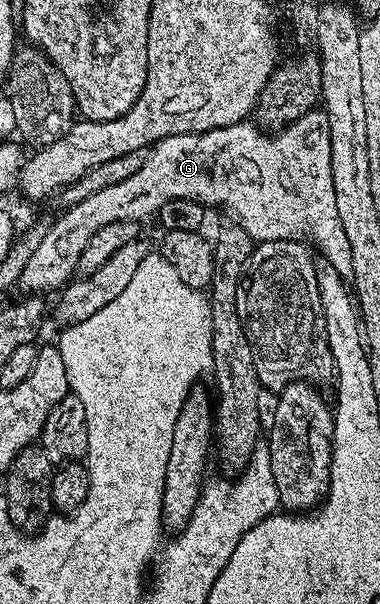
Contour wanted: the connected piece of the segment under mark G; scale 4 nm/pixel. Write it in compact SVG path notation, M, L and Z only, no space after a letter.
M316 107L274 133L246 119L237 125L202 133L180 133L158 141L144 154L135 175L130 175L111 187L95 191L82 202L68 206L64 210L65 214L49 225L47 235L43 235L43 243L39 243L35 251L31 251L31 259L27 259L27 267L23 267L19 282L19 289L22 289L20 292L25 295L45 295L48 289L57 291L70 284L71 278L77 273L83 247L87 247L91 235L95 235L99 227L120 221L144 222L144 217L152 218L163 207L163 203L171 203L171 199L221 201L223 211L239 227L243 227L243 231L247 231L254 242L304 239L315 247L317 244L321 251L320 256L329 261L335 271L339 271L344 281L349 283L353 280L351 243L347 243L347 234L343 232L343 222L339 219L335 204L335 179L331 179L331 131L324 108Z

